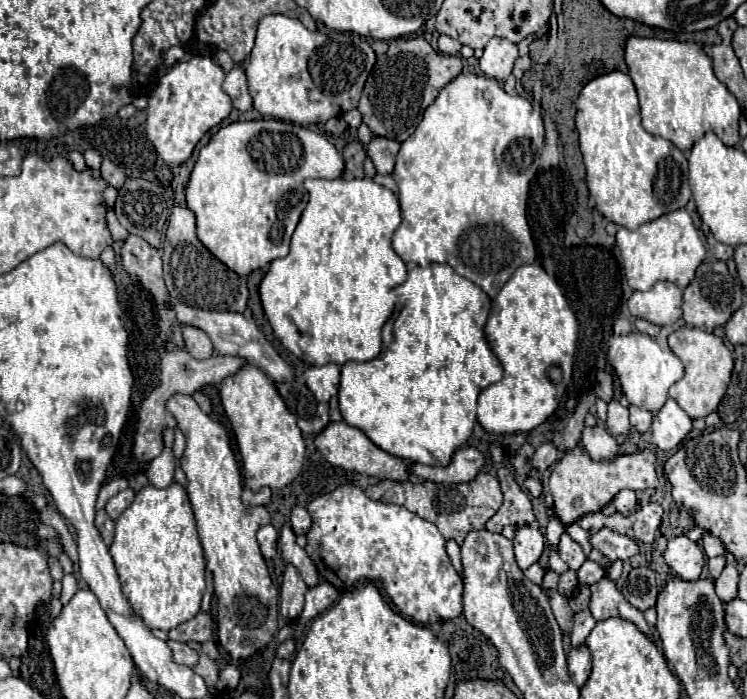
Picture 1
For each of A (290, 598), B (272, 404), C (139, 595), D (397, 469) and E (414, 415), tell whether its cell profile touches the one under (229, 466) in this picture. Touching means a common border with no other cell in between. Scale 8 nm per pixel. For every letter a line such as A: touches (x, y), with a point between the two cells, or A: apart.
A: touches (278, 601)
B: touches (241, 474)
C: touches (196, 528)
D: apart
E: apart

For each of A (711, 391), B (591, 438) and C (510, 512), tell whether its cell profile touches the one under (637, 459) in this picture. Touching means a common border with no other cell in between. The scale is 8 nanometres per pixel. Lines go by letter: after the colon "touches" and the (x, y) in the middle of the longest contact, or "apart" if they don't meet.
A: apart
B: touches (589, 454)
C: apart

